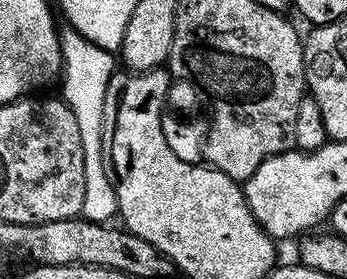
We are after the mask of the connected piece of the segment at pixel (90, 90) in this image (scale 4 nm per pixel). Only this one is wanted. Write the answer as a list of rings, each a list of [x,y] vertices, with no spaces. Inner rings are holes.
[[[65,28],[59,34],[61,40],[61,64],[63,77],[60,79],[60,97],[75,112],[75,120],[79,123],[79,140],[83,140],[83,208],[80,217],[89,222],[112,223],[118,217],[115,188],[111,188],[111,180],[107,180],[107,172],[103,168],[103,104],[107,96],[107,84],[113,79],[114,55],[110,51],[91,44],[83,36],[79,36],[72,28]]]

